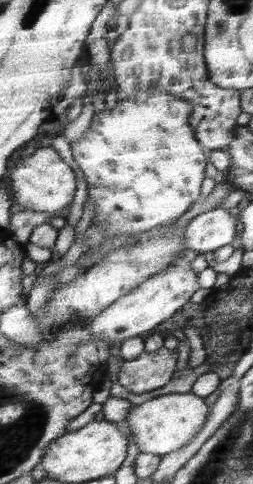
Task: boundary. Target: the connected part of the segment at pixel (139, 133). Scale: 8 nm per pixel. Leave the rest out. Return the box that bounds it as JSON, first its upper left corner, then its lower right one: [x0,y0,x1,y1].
[73,88,208,238]

